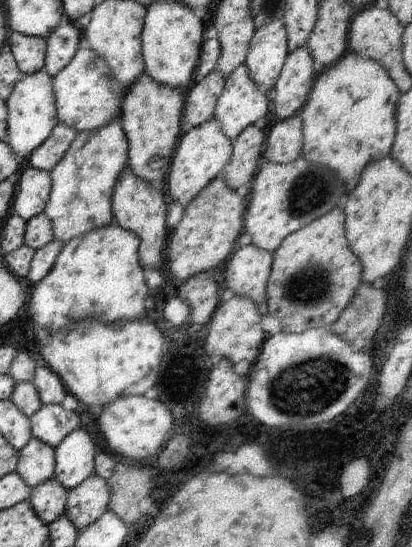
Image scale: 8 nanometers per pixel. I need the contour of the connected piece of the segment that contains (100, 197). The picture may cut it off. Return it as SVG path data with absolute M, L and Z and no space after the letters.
M120 117L92 132L80 132L64 158L51 170L53 187L46 216L53 222L55 239L62 244L115 222L114 185L129 164L129 139Z

